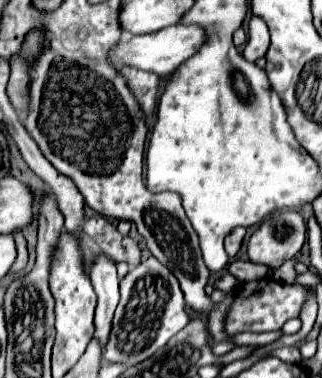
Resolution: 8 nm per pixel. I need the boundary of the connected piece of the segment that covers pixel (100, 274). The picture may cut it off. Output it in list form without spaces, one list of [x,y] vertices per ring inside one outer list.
[[[97,254],[91,264],[89,278],[97,292],[97,308],[95,308],[95,340],[101,344],[101,352],[109,340],[113,312],[119,302],[119,278],[115,270],[115,262],[111,262],[105,254]]]

